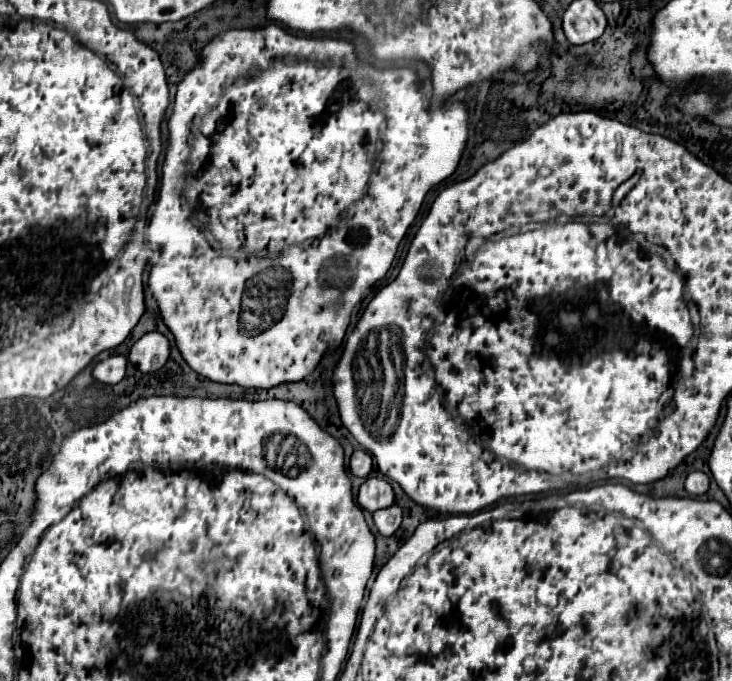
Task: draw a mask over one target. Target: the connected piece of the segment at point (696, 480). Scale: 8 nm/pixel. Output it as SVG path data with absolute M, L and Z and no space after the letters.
M694 471L686 477L686 491L692 495L692 497L698 497L698 495L704 495L708 493L710 489L710 479L708 475L704 475L702 471Z

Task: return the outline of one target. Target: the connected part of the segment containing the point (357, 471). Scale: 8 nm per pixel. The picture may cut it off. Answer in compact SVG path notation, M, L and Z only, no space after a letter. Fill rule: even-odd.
M354 451L350 457L350 473L366 479L370 471L372 471L372 457L366 451Z

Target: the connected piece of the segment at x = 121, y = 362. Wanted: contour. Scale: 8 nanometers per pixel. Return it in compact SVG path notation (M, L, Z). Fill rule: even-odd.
M114 355L114 357L108 357L104 361L100 361L94 369L92 369L92 375L94 379L98 379L100 383L108 383L108 385L116 385L124 379L126 375L126 363L128 359L124 355Z

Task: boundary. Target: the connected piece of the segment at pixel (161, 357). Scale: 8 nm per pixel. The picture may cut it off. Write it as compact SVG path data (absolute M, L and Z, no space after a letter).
M150 331L134 343L128 359L138 371L154 373L166 365L166 361L170 359L170 349L172 343L166 335L162 335L160 331Z

